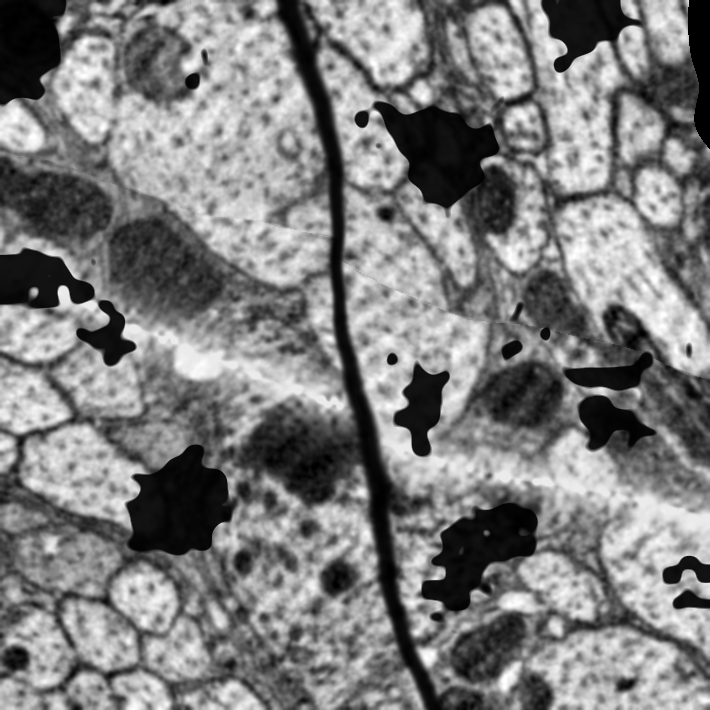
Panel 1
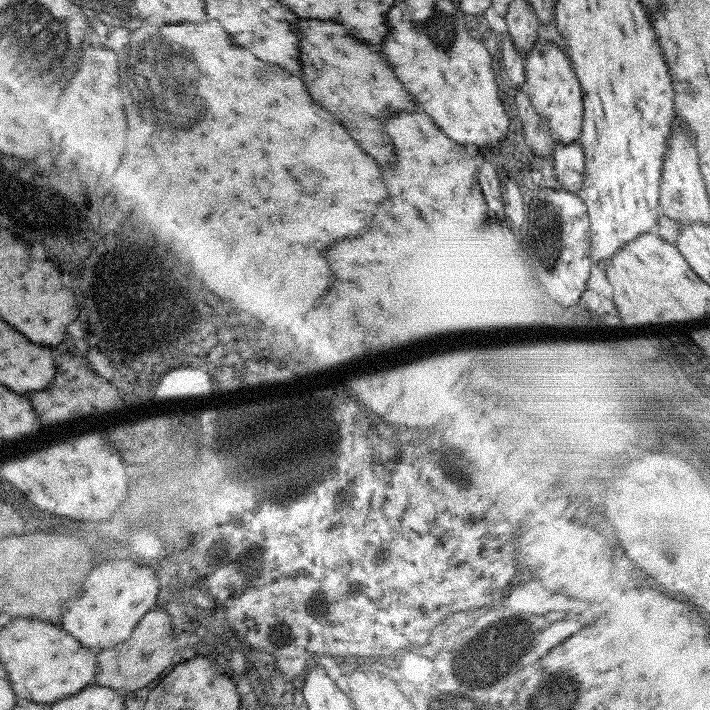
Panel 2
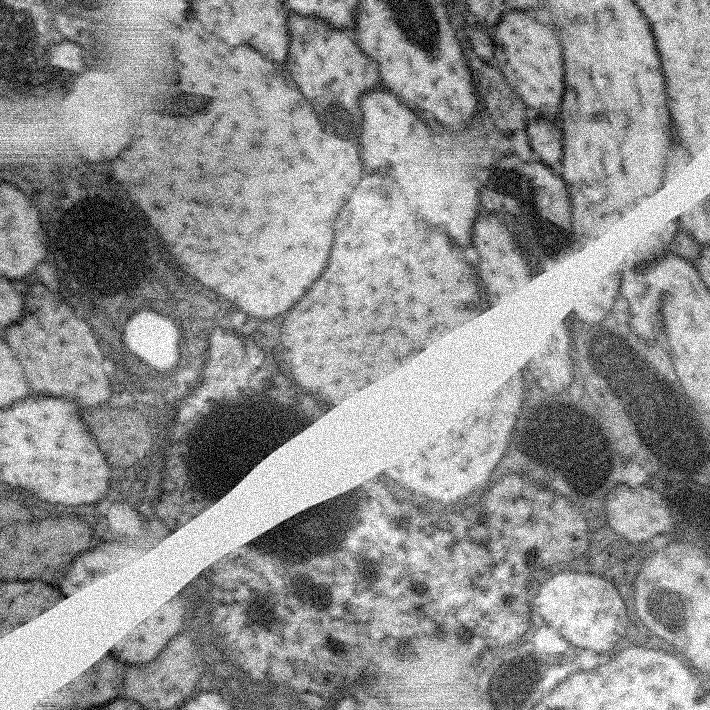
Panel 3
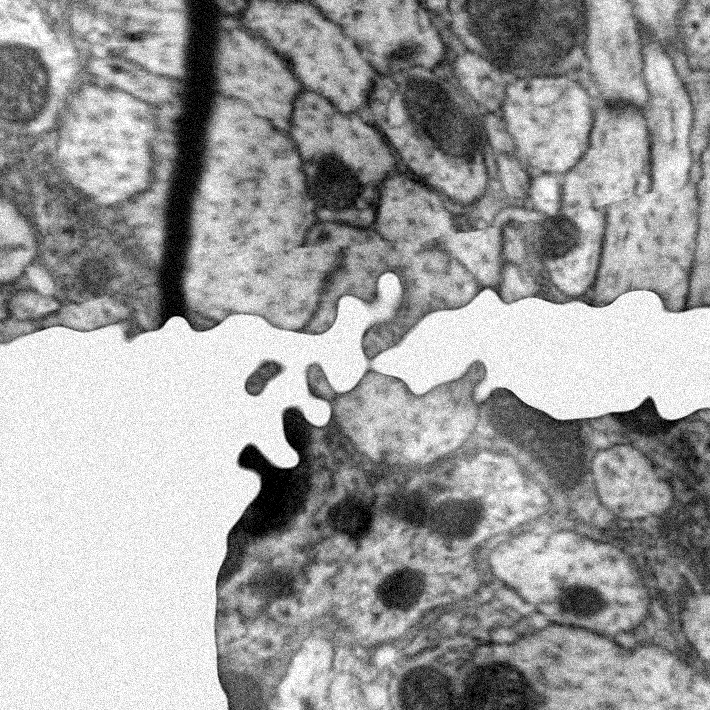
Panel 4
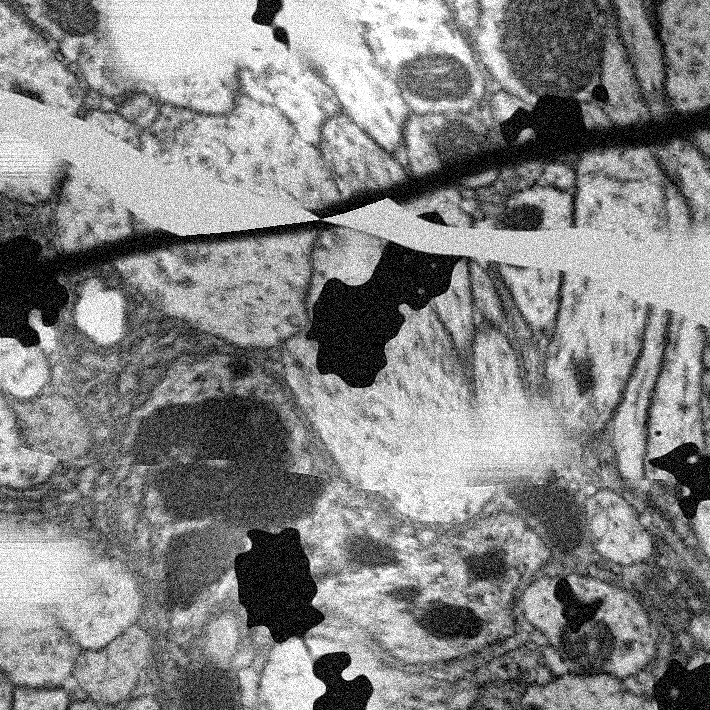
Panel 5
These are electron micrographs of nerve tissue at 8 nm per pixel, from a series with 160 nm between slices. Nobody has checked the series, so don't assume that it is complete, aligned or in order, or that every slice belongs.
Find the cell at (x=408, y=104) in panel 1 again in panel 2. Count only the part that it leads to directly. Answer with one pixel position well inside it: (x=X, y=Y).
(x=491, y=186)

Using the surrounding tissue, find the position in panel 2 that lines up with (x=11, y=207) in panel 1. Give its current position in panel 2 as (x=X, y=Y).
(x=1, y=228)

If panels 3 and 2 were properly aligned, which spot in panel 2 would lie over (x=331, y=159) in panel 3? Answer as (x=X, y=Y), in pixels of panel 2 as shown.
(x=339, y=184)

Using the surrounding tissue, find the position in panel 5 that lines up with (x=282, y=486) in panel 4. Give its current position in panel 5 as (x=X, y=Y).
(x=299, y=489)

